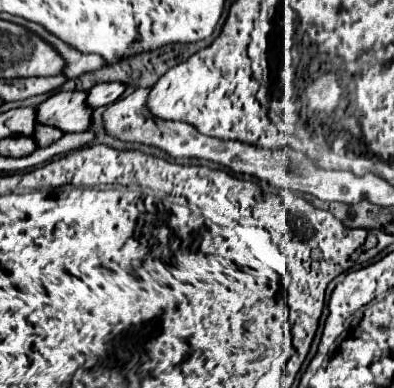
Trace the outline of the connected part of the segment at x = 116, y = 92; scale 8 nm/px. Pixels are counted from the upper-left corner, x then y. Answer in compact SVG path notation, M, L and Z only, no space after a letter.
M99 83L87 91L87 107L103 107L111 105L125 91L123 83Z

